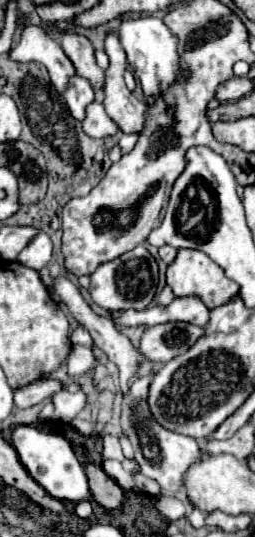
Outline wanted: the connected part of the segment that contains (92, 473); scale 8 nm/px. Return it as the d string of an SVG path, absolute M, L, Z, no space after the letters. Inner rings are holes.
M87 463L85 473L89 479L91 495L103 509L119 509L123 505L123 501L125 501L123 489L101 467Z

